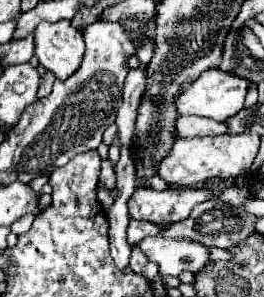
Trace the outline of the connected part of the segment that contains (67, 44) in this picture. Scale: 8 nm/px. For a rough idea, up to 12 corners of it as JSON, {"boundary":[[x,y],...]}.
{"boundary":[[68,20],[34,30],[40,64],[58,80],[84,58],[82,32]]}

